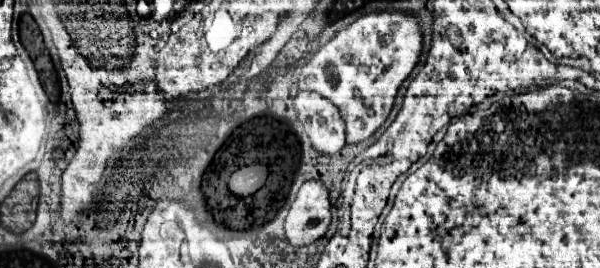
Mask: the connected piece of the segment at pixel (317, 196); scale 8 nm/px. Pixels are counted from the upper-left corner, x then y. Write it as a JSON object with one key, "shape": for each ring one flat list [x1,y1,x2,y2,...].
{"shape":[[306,181,286,217,286,241,290,245,310,245,324,237,332,213,330,213,328,189,322,181]]}

